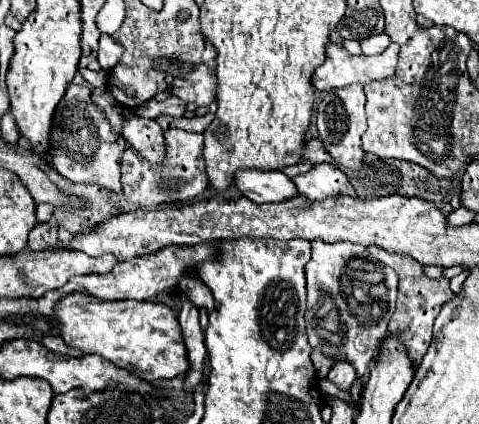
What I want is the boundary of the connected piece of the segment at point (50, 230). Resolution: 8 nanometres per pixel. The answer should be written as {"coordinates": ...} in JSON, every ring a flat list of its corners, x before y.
{"coordinates":[[39,223,29,235,31,251,47,251,53,249,55,243,57,243,57,227,51,223]]}

